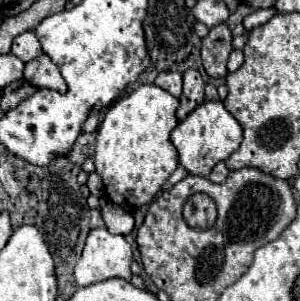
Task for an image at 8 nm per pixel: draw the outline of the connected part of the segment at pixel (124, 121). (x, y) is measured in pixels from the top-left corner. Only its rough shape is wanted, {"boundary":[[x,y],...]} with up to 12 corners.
{"boundary":[[140,85],[106,111],[94,165],[124,211],[178,167],[178,99]]}

